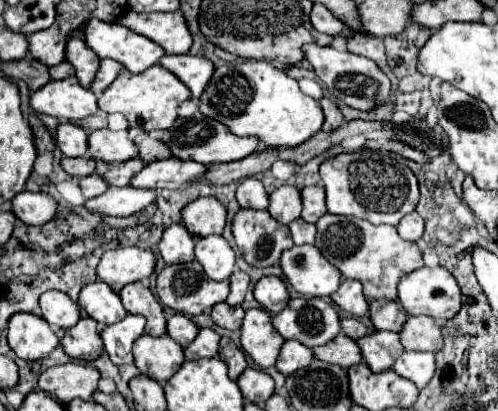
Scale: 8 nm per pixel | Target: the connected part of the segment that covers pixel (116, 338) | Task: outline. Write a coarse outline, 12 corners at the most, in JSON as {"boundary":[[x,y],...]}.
{"boundary":[[128,314],[102,330],[116,366],[134,362],[132,344],[144,334],[144,316]]}

